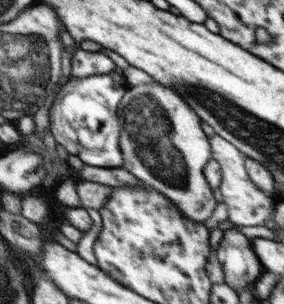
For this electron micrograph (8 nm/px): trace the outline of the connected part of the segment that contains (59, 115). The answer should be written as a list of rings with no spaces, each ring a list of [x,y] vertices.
[[[114,71],[86,78],[71,77],[62,86],[49,109],[50,130],[56,142],[62,144],[68,154],[80,158],[85,165],[122,167],[123,156],[119,143],[122,126],[117,112],[127,88],[128,82],[124,76]]]

